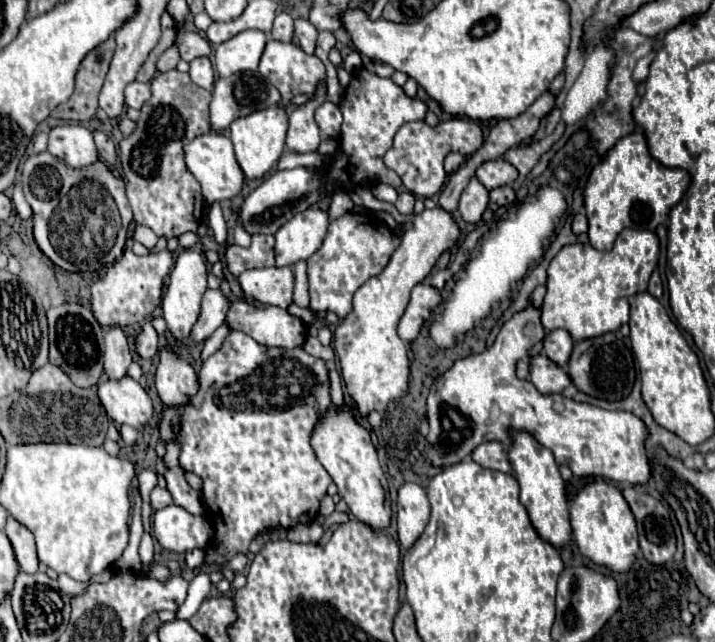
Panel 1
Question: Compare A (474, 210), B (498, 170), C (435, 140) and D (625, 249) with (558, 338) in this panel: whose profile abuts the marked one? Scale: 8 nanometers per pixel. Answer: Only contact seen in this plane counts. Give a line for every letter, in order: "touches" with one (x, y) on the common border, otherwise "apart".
A: apart
B: apart
C: apart
D: touches (565, 330)

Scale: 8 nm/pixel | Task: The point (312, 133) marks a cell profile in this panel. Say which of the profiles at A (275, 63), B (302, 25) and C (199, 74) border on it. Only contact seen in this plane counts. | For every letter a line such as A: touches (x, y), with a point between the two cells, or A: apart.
A: touches (315, 86)
B: apart
C: apart

